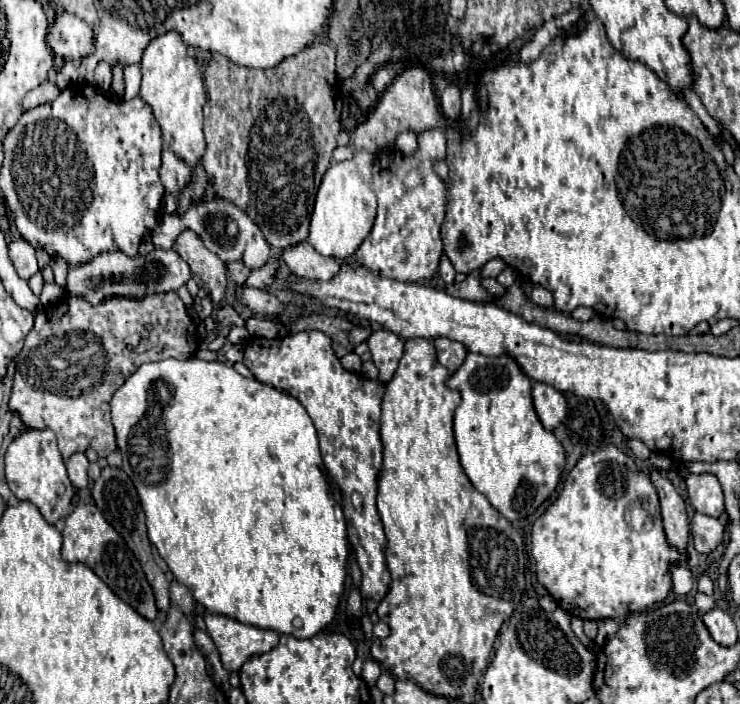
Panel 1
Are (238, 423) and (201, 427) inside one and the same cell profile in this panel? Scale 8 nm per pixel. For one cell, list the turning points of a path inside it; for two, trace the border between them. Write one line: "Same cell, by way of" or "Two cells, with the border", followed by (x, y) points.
Same cell, by way of (213, 417)

